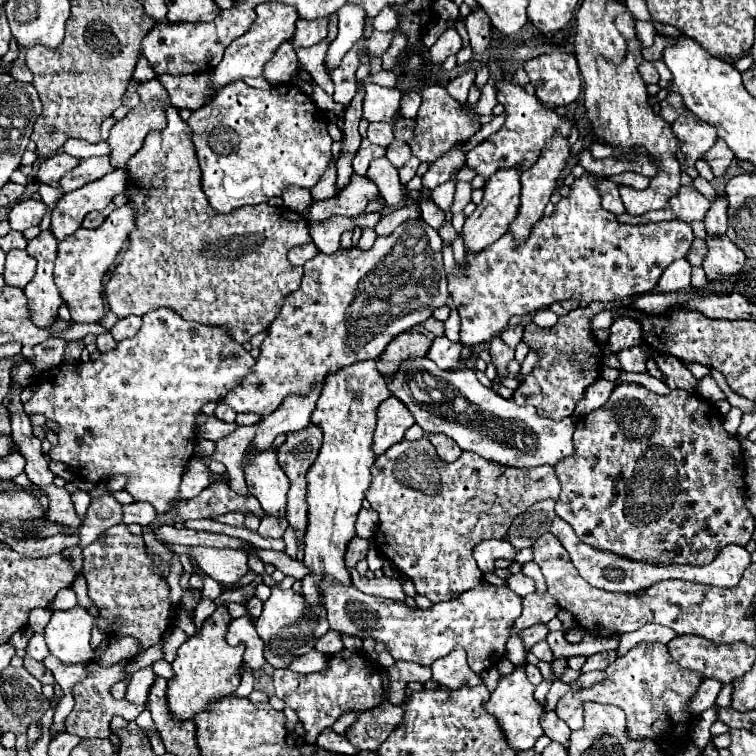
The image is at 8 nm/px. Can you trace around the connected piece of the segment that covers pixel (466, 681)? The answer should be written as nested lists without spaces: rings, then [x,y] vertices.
[[[456,647],[450,655],[432,663],[432,679],[444,689],[460,689],[462,685],[480,685],[480,677],[468,667],[464,649]]]

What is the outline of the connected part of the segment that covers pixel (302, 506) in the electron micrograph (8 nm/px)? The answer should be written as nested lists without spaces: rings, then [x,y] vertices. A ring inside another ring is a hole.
[[[310,423],[308,427],[304,427],[296,433],[288,433],[286,441],[278,447],[278,463],[290,479],[286,519],[288,519],[288,527],[294,529],[298,543],[304,541],[304,531],[306,531],[306,523],[308,523],[308,519],[306,519],[306,509],[308,509],[308,505],[306,505],[306,473],[318,455],[320,443],[322,443],[322,431],[320,431],[320,427],[316,427],[316,423]]]

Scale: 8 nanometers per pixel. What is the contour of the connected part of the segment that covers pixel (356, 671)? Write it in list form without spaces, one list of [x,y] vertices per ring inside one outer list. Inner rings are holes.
[[[348,649],[332,655],[324,671],[304,675],[304,673],[294,673],[290,669],[276,669],[272,679],[276,687],[276,697],[296,711],[306,731],[304,739],[306,743],[312,743],[312,745],[316,743],[316,737],[322,729],[334,725],[338,715],[350,709],[358,709],[358,711],[372,709],[380,705],[382,693],[384,693],[378,667],[372,661],[366,661],[364,653],[360,651],[352,653]]]

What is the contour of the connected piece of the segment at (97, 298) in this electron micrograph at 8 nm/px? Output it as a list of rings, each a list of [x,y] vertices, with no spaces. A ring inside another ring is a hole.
[[[130,201],[124,207],[118,207],[108,215],[108,219],[96,229],[80,227],[68,239],[58,243],[58,257],[54,267],[54,281],[60,291],[60,297],[70,309],[74,323],[100,323],[106,315],[104,299],[102,299],[102,279],[114,259],[118,257],[122,245],[130,239],[132,231],[136,231],[136,209],[132,209]]]

